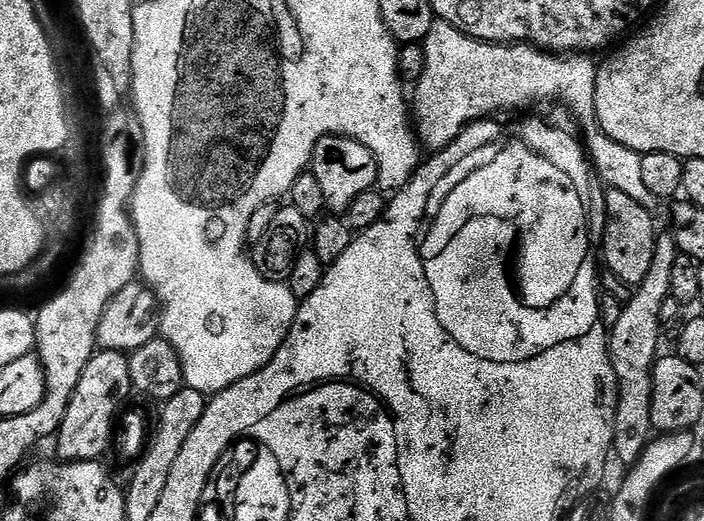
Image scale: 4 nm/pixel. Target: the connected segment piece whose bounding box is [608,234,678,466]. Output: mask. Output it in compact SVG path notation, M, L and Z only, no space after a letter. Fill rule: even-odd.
M660 234L656 238L654 262L640 284L635 285L629 300L623 301L624 309L616 325L610 329L608 354L612 358L618 406L616 407L616 429L612 439L612 452L625 466L631 466L640 459L654 436L650 422L650 398L652 397L652 368L656 365L660 348L660 311L662 302L670 294L670 274L678 255L676 240L671 234Z

